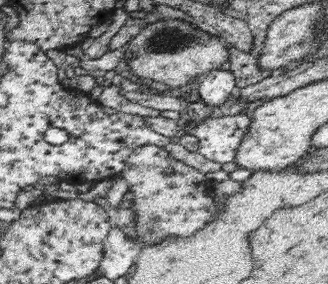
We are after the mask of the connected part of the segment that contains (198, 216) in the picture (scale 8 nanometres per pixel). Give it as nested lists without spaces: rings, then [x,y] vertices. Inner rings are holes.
[[[147,144],[133,150],[119,174],[128,184],[136,224],[130,230],[134,237],[151,246],[169,238],[187,238],[197,234],[214,216],[216,199],[207,196],[215,184],[205,174],[175,160],[165,147]]]

